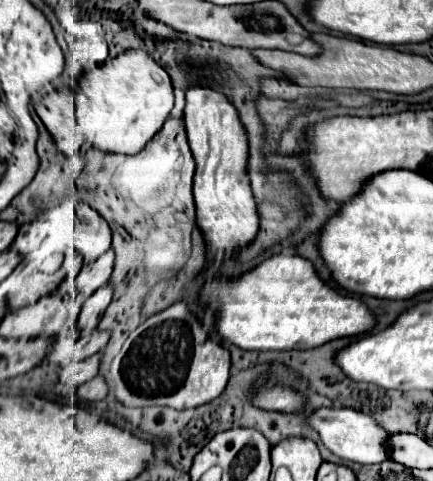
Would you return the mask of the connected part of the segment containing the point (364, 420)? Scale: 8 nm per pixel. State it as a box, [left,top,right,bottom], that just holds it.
[307,407,389,463]

